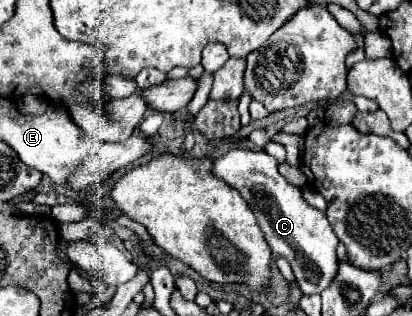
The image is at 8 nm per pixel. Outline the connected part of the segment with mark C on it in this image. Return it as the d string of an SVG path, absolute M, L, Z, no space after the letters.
M234 148L224 156L216 158L214 174L232 188L236 188L248 202L248 206L254 210L254 216L264 232L268 246L274 254L280 254L290 262L300 290L306 294L320 294L326 284L332 282L338 270L338 238L326 214L312 208L302 198L302 190L298 186L288 184L278 174L278 162L268 162L268 154L264 150L254 152Z

